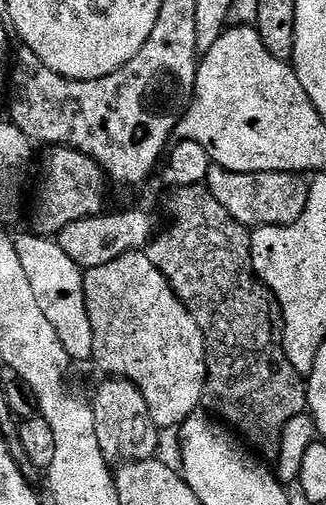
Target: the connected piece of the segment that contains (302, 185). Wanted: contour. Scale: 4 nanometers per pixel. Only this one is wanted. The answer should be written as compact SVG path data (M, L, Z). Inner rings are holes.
M214 166L207 174L205 186L237 222L251 230L297 222L305 214L309 191L308 181L294 172L227 172Z

